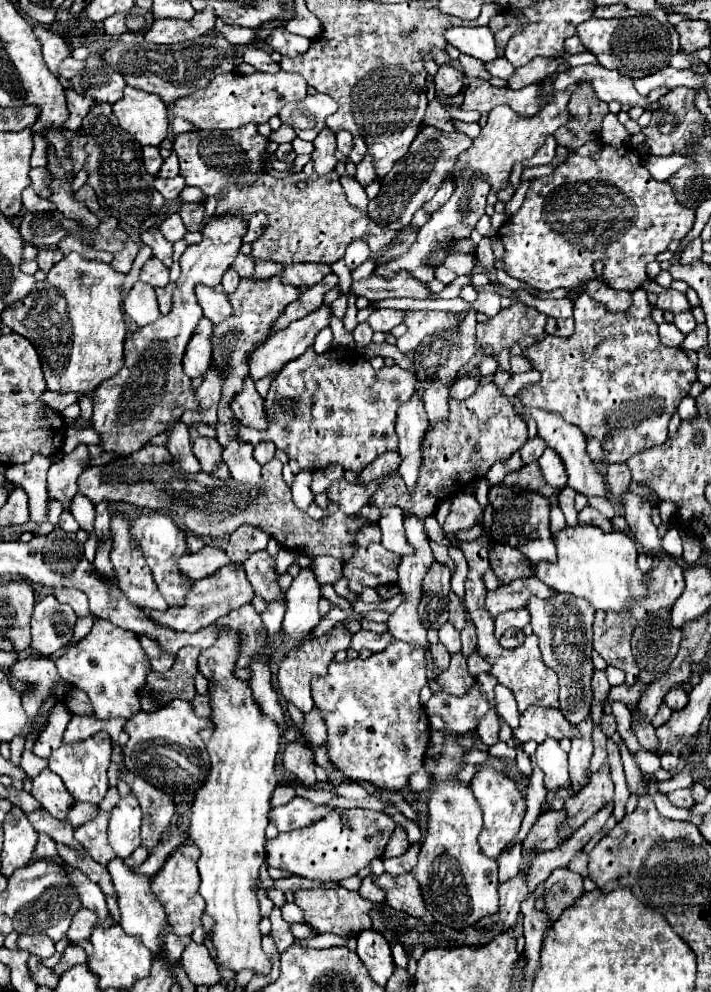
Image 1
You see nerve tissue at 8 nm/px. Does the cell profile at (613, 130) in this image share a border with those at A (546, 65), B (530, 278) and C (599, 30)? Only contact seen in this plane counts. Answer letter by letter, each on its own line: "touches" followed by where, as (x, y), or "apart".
A: apart
B: touches (616, 147)
C: apart

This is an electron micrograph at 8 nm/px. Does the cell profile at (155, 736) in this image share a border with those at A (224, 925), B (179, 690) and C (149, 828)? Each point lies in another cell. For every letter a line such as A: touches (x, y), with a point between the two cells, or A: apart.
A: touches (207, 753)
B: touches (166, 704)
C: touches (148, 782)

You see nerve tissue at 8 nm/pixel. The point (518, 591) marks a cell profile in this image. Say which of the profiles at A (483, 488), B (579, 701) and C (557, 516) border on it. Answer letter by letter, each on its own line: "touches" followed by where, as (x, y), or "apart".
A: apart
B: touches (540, 599)
C: apart

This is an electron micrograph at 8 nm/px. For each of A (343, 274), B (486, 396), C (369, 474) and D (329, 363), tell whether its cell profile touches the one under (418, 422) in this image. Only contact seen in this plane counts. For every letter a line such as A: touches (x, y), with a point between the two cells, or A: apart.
A: apart
B: touches (420, 464)
C: touches (399, 461)
D: touches (396, 416)

